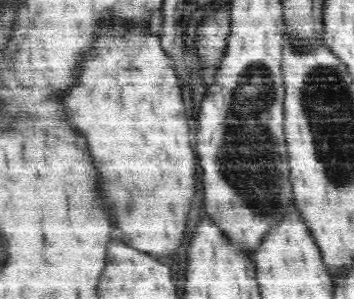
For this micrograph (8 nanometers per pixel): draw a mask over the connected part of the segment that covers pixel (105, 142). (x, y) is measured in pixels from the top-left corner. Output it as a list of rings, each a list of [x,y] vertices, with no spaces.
[[[102,28],[98,34],[94,52],[90,52],[90,56],[82,60],[82,68],[78,68],[78,84],[74,84],[62,100],[66,100],[70,124],[78,128],[80,136],[86,136],[90,156],[94,156],[94,164],[98,164],[98,172],[102,172],[102,192],[106,192],[110,212],[114,212],[118,220],[116,228],[124,232],[122,242],[140,252],[166,256],[174,252],[184,238],[188,204],[196,192],[198,158],[184,116],[182,90],[154,32],[142,32],[142,28]]]

